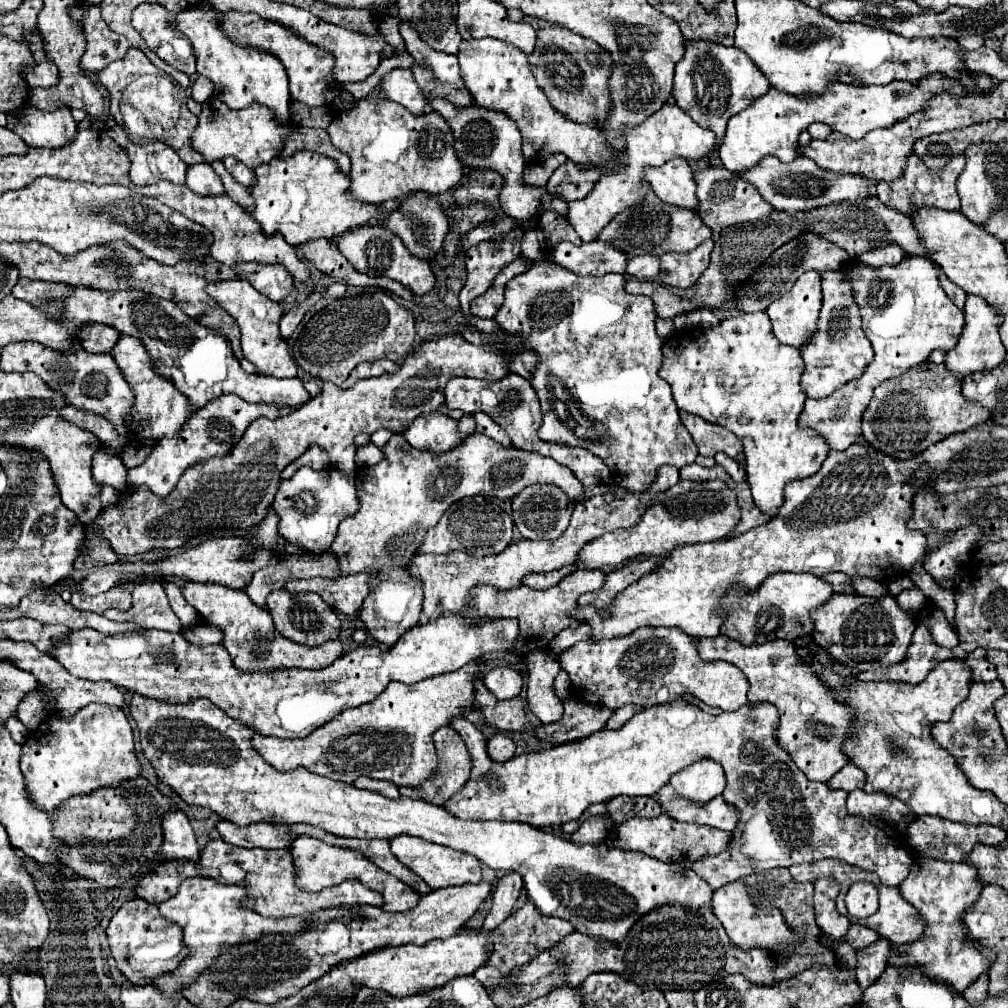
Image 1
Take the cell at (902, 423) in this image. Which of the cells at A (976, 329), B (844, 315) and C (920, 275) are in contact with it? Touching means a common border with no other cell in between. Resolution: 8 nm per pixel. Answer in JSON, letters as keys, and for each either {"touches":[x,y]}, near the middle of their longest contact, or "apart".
{"A":{"touches":[951,372]},"B":"apart","C":{"touches":[878,385]}}

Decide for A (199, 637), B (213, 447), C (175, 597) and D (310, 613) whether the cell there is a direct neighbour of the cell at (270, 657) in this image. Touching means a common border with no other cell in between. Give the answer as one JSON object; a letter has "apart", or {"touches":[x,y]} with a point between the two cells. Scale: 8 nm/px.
{"A":{"touches":[216,628]},"B":"apart","C":{"touches":[190,604]},"D":{"touches":[293,640]}}

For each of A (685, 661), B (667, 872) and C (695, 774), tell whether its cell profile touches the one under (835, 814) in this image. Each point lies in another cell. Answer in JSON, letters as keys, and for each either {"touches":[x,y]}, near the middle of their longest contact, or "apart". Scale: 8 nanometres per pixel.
{"A":{"touches":[662,703]},"B":{"touches":[490,819]},"C":{"touches":[704,759]}}

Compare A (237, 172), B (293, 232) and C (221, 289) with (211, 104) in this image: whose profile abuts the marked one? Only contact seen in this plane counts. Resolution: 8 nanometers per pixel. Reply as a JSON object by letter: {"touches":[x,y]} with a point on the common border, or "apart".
{"A":{"touches":[239,161]},"B":{"touches":[266,163]},"C":"apart"}

